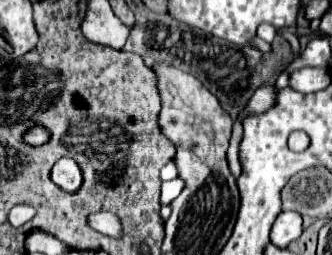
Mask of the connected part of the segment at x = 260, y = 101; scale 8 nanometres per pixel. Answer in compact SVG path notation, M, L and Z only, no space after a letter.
M264 85L261 87L263 88L258 88L254 92L252 98L250 99L249 104L243 110L244 112L240 113L238 117L238 121L240 123L244 119L244 116L247 116L248 114L254 113L254 112L256 112L257 114L260 114L260 112L265 112L266 110L269 110L270 108L272 108L272 106L274 106L275 94L274 94L274 89L272 88L272 86Z

